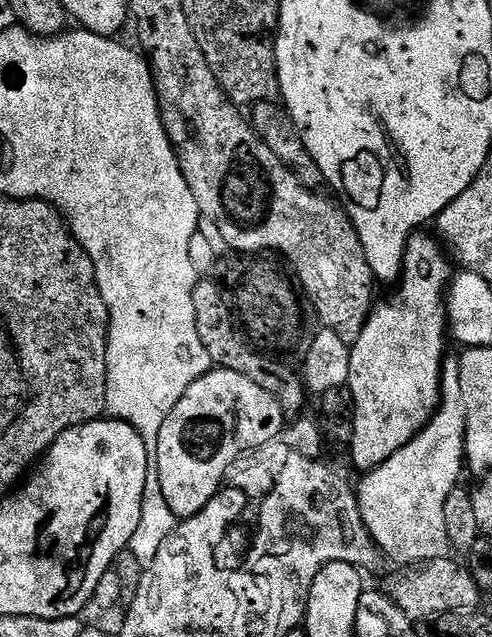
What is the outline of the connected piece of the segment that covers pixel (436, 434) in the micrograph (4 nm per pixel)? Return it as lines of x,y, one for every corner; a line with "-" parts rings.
449,360
441,367
441,404
437,407
437,412
433,419
416,434
413,439
403,448
399,448
399,452
395,452
395,456
391,456
383,463
382,466
376,466
373,470
368,471
364,475
365,478
361,482
361,490
356,491
357,500
361,504
361,518
365,522
365,527
369,530
369,535
377,541
377,546
383,551
386,559
394,558
395,561
401,562
397,564
416,564
419,562
430,562
436,558
446,557
450,553
449,537
447,536
447,519
443,517
443,508
447,508
447,496
451,496
451,492
462,481
461,466
466,465
465,460
465,425
467,424
467,404
463,404
463,388
459,380
459,366
456,361

